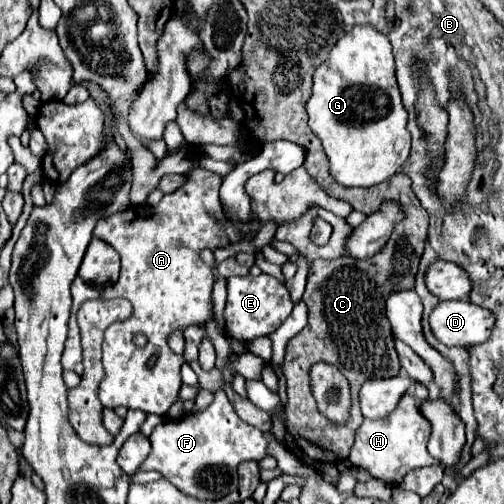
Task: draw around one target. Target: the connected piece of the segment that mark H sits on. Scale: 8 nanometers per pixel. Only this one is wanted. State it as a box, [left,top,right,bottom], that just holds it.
[352,393,438,483]

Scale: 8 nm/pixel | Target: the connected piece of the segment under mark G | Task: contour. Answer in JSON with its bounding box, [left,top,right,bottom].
[306,25,410,187]

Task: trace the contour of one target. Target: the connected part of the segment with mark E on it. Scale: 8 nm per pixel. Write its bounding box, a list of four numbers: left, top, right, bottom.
[224,273,292,343]

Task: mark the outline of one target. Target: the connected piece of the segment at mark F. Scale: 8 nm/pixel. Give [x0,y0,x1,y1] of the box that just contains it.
[140,391,332,501]

